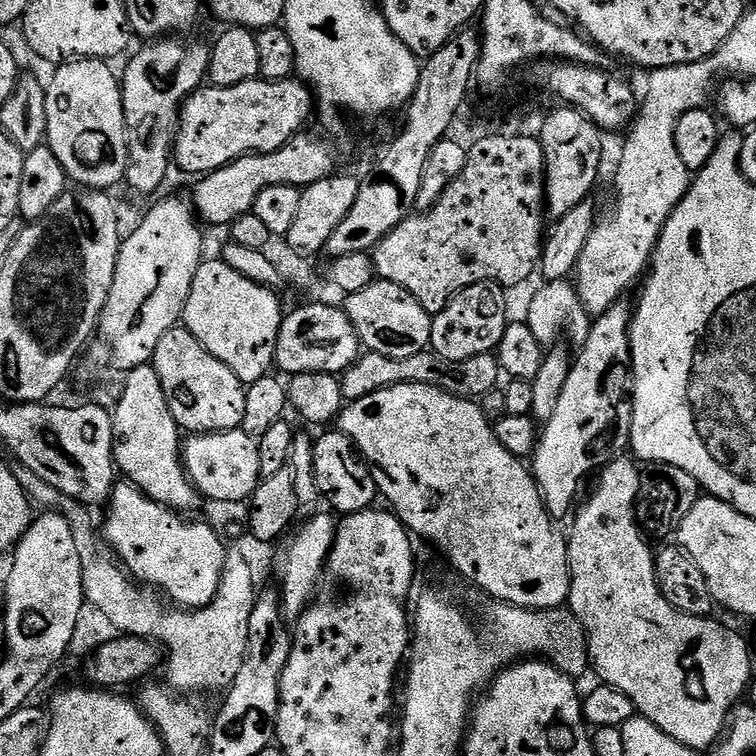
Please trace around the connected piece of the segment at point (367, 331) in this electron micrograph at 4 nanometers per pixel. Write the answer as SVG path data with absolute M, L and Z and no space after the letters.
M375 279L366 290L349 292L343 297L344 313L350 318L361 345L386 358L414 358L414 354L429 351L432 343L433 313L425 310L410 294L389 280Z

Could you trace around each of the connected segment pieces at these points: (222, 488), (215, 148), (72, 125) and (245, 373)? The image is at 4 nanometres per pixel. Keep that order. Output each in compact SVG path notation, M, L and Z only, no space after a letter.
M242 431L234 432L206 432L192 434L183 441L182 455L184 468L188 472L188 479L195 484L205 501L217 500L220 504L240 504L251 501L256 493L256 487L260 485L261 475L258 466L258 442L250 438L250 434Z
M257 78L225 88L202 86L181 107L175 167L195 178L203 178L243 156L270 154L301 135L303 128L300 127L312 116L312 103L312 89L296 78Z
M69 60L57 67L52 81L47 81L46 98L46 147L54 150L58 162L73 185L80 188L112 190L116 183L128 174L128 131L122 110L120 80L108 69L103 60Z
M223 259L205 260L198 266L198 274L194 274L182 324L198 342L202 342L206 351L214 354L218 362L230 366L247 386L269 375L276 363L278 330L286 315L285 309L280 309L276 295L273 289L250 282L250 278L242 278L238 270L230 270Z

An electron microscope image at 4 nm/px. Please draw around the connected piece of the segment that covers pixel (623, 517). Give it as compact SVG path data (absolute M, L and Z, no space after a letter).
M621 458L612 461L606 465L599 473L600 485L592 492L592 497L584 504L584 509L580 513L575 513L576 521L572 524L572 533L567 533L568 541L568 569L572 572L572 589L568 595L567 607L580 619L582 626L588 635L588 658L590 668L593 673L597 672L601 676L603 683L609 688L618 690L630 698L630 702L636 708L639 715L644 716L658 730L670 734L678 742L697 750L711 749L719 741L720 737L726 731L729 716L732 715L733 708L745 699L748 685L753 683L752 676L752 656L748 653L748 644L740 640L740 636L732 628L727 628L724 624L719 624L715 618L707 616L691 616L688 613L682 613L670 604L660 593L659 582L656 580L656 556L654 552L648 549L648 544L644 541L645 533L638 523L638 497L640 495L640 481L642 479L641 469L636 469L637 465L631 459Z

